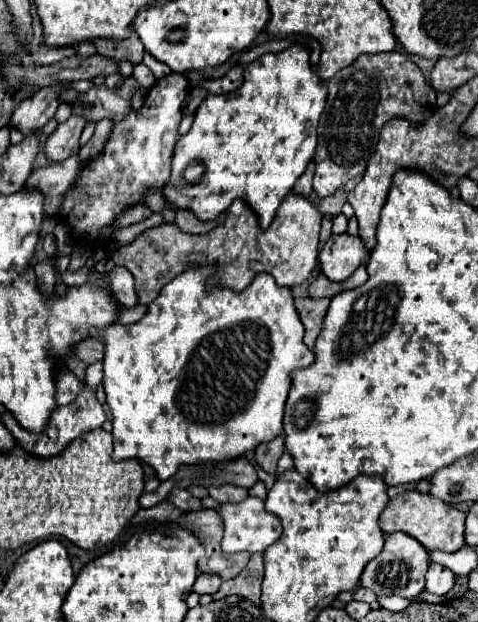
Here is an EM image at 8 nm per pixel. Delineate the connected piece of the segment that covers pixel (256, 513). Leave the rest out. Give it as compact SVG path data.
M248 496L244 502L238 504L222 504L218 508L222 520L224 520L224 540L222 540L222 550L232 554L232 552L240 552L246 550L250 554L254 552L264 552L270 544L274 544L278 540L278 536L282 534L282 524L278 520L278 516L274 518L272 512L266 512L264 502L260 498Z

